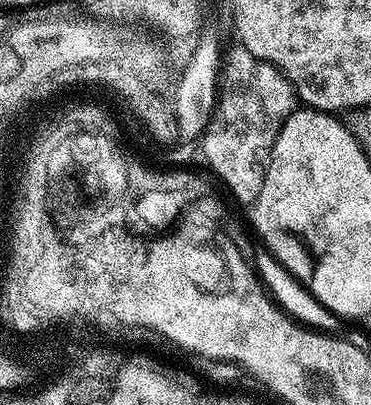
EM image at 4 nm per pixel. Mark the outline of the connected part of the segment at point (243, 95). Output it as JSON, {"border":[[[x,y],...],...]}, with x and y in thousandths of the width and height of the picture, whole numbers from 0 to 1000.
{"border":[[[633,111],[623,128],[609,128],[606,153],[596,165],[588,198],[588,232],[580,272],[542,341],[542,383],[558,390],[569,422],[623,469],[623,481],[644,501],[674,506],[687,499],[693,477],[714,447],[720,400],[730,393],[730,370],[768,309],[801,264],[801,237],[782,200],[744,165],[682,141],[671,121]]]}

